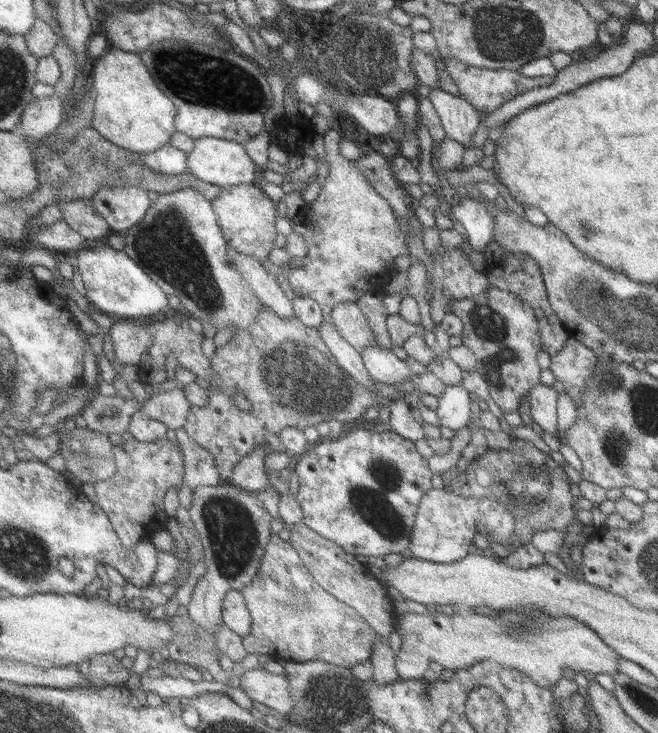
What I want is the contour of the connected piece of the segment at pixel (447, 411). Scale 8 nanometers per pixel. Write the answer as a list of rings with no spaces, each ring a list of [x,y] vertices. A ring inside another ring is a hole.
[[[446,386],[443,393],[437,399],[437,407],[434,409],[439,420],[438,426],[459,430],[469,422],[469,400],[473,398],[465,389],[458,386]]]

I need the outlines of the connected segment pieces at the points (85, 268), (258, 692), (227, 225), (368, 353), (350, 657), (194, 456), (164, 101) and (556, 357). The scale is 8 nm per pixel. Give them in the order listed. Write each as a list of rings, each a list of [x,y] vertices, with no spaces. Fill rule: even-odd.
[[[104,245],[101,250],[81,250],[75,259],[81,274],[85,297],[90,307],[106,316],[119,316],[119,319],[156,317],[170,314],[167,294],[157,285],[155,279],[124,251],[113,250]]]
[[[256,667],[245,671],[239,684],[245,694],[255,702],[264,704],[286,717],[294,712],[295,699],[287,675],[274,674]]]
[[[257,183],[223,187],[221,194],[212,202],[213,210],[219,218],[231,250],[264,262],[271,250],[275,248],[275,240],[277,240],[276,224],[280,217],[277,212],[277,203],[271,201]]]
[[[373,345],[363,349],[361,353],[373,382],[400,384],[414,375],[405,362],[397,358],[390,348]]]
[[[277,533],[273,534],[265,549],[257,577],[240,592],[252,618],[250,633],[244,636],[244,645],[255,656],[267,654],[273,659],[298,663],[319,660],[349,669],[372,657],[372,650],[379,640],[377,631],[352,606],[319,585],[299,551],[291,542],[281,540]]]
[[[183,428],[176,430],[176,437],[181,444],[181,452],[185,456],[185,484],[195,490],[201,486],[217,486],[223,484],[217,463],[203,445],[198,445]]]
[[[116,48],[97,61],[99,64],[95,64],[95,68],[91,70],[91,91],[95,95],[91,127],[115,146],[142,155],[169,145],[173,133],[176,132],[178,110],[173,99],[159,90],[143,60],[137,54]]]
[[[568,338],[564,346],[550,356],[548,370],[555,381],[565,388],[575,408],[581,403],[581,393],[584,392],[585,380],[592,374],[597,363],[597,356],[586,346],[575,339]]]

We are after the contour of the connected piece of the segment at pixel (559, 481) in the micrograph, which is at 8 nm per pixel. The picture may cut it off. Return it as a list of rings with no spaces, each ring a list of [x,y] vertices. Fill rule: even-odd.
[[[512,438],[505,450],[492,450],[487,447],[487,452],[485,451],[483,455],[479,455],[468,463],[464,471],[454,467],[451,468],[451,470],[441,472],[440,477],[442,478],[443,490],[447,490],[447,492],[451,492],[451,494],[457,494],[457,496],[462,497],[485,497],[487,499],[500,500],[502,503],[507,502],[505,505],[509,507],[509,511],[511,511],[511,514],[514,517],[513,532],[511,532],[511,536],[509,536],[505,542],[493,546],[493,548],[495,548],[494,554],[497,557],[507,556],[508,553],[511,553],[515,548],[527,544],[533,533],[541,532],[543,530],[553,530],[565,534],[567,526],[575,522],[576,510],[573,506],[573,501],[571,500],[571,494],[569,493],[570,482],[563,472],[563,467],[553,461],[550,455],[539,451],[539,449],[532,443],[529,443],[529,441]],[[476,468],[484,468],[489,472],[492,477],[492,482],[489,486],[484,487],[476,482],[474,477],[474,470]]]

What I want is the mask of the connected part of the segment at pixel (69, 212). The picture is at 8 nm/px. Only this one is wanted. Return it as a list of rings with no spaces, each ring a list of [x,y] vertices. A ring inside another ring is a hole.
[[[83,201],[65,202],[63,220],[89,242],[107,239],[107,234],[112,230],[105,218]]]

